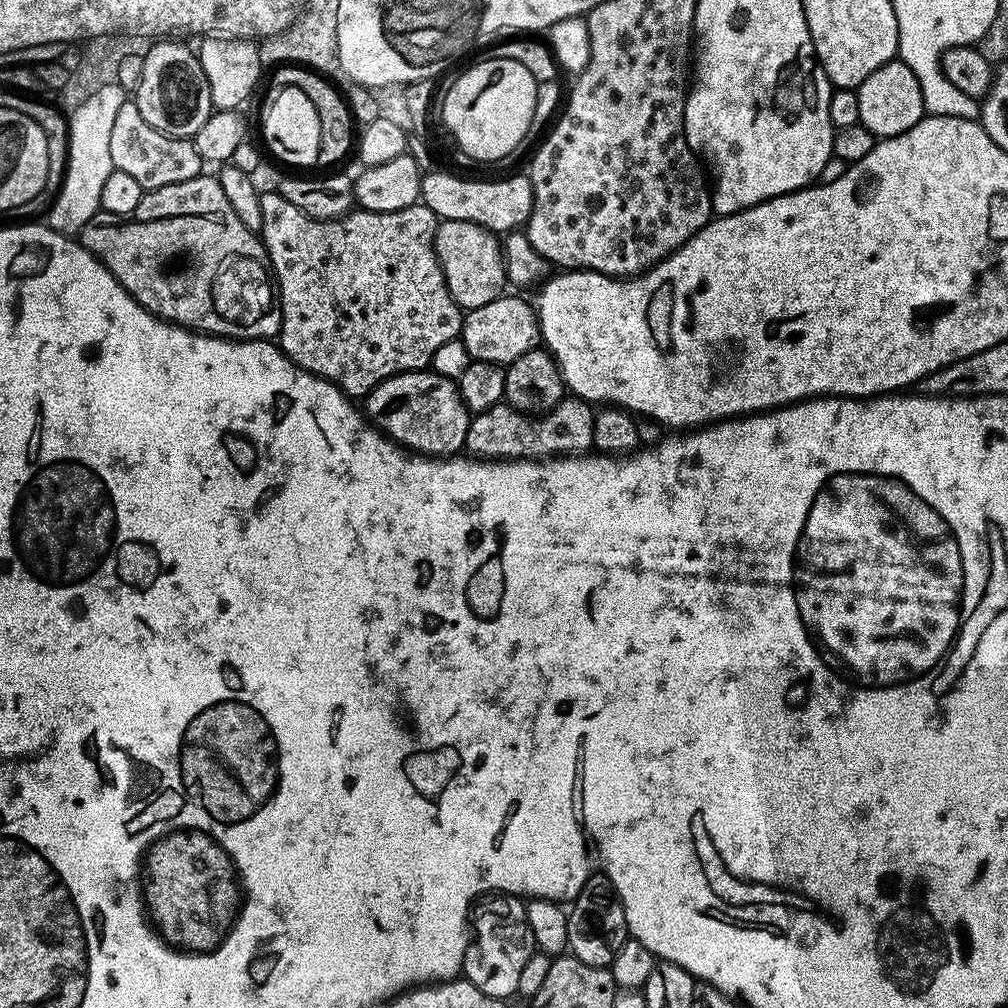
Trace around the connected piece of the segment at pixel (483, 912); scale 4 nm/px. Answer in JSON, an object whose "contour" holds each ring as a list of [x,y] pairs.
{"contour":[[[507,894],[485,895],[475,905],[470,924],[474,935],[464,951],[463,975],[474,986],[478,986],[482,994],[490,994],[503,1001],[507,1001],[508,996],[515,997],[522,966],[526,966],[534,951],[532,931],[526,920],[525,901]]]}

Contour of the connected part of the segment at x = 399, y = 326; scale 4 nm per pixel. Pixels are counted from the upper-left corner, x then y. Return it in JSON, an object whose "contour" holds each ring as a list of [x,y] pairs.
{"contour":[[[264,190],[259,195],[262,222],[258,235],[268,252],[268,262],[274,273],[275,283],[278,285],[280,309],[282,310],[278,343],[284,355],[289,356],[299,368],[304,368],[323,380],[337,384],[349,398],[363,398],[371,392],[374,386],[378,386],[386,378],[398,375],[399,372],[418,372],[427,369],[440,347],[445,342],[459,337],[462,327],[462,310],[448,292],[446,278],[442,274],[442,266],[436,257],[438,217],[434,214],[434,210],[430,210],[422,202],[417,202],[402,210],[390,210],[389,212],[352,210],[347,215],[334,220],[313,220],[305,216],[302,210],[294,206],[293,202],[288,202],[274,190],[268,190],[268,192]]]}

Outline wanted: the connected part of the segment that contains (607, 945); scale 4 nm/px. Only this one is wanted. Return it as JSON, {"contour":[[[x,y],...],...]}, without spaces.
{"contour":[[[607,882],[585,884],[576,894],[576,899],[571,901],[568,912],[568,947],[571,955],[586,962],[586,966],[607,968],[627,939],[629,934],[624,904],[616,895],[615,888]]]}

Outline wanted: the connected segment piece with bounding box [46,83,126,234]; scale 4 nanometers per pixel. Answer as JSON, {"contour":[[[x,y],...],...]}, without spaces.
{"contour":[[[117,83],[102,86],[78,110],[70,113],[67,121],[68,157],[63,181],[55,199],[46,212],[46,223],[55,232],[78,234],[90,218],[101,211],[102,182],[114,171],[110,158],[110,130],[119,108],[126,102],[124,88]]]}

